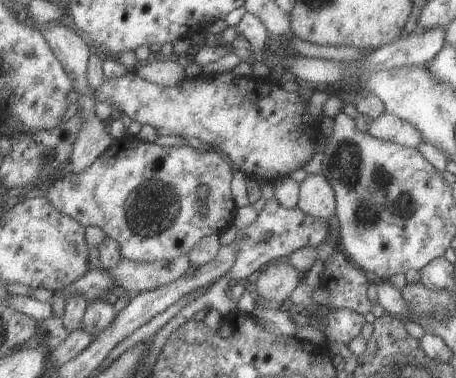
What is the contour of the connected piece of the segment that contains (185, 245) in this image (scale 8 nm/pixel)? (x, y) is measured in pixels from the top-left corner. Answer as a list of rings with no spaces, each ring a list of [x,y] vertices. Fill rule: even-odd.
[[[126,136],[118,138],[86,171],[70,172],[54,182],[46,196],[62,213],[79,220],[85,227],[98,226],[118,241],[124,260],[142,263],[173,260],[188,256],[204,237],[220,235],[234,225],[238,209],[232,197],[234,172],[226,158],[216,151],[200,151],[189,145],[161,147],[136,136]],[[202,185],[208,187],[208,195],[200,200],[198,187]],[[202,203],[206,207],[204,213],[200,211]]]

